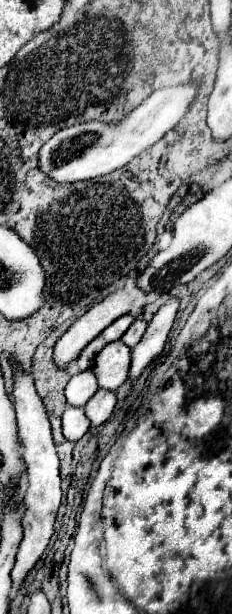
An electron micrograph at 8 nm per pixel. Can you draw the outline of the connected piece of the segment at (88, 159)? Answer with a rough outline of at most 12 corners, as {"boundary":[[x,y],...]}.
{"boundary":[[198,87],[154,91],[116,125],[56,131],[38,167],[58,183],[96,179],[154,145]]}

